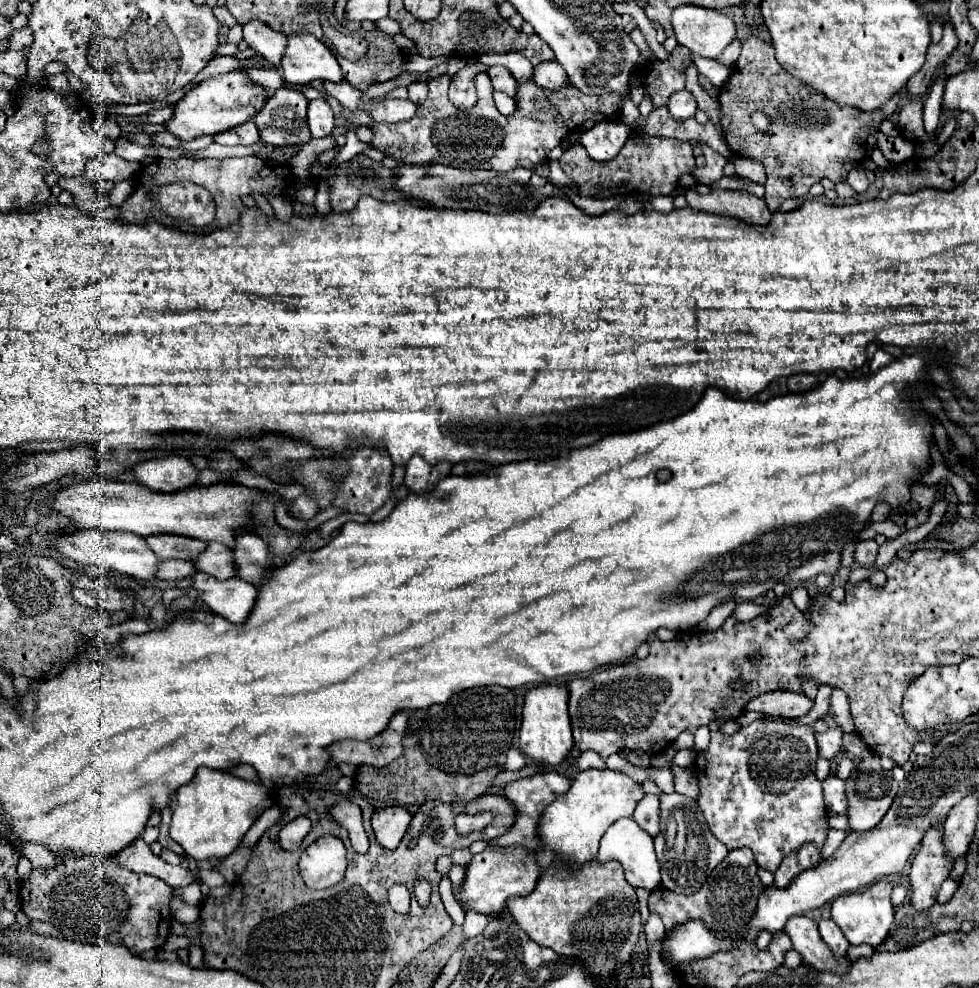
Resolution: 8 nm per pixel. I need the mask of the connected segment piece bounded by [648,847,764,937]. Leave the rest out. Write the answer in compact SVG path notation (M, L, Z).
M740 847L728 853L728 857L710 873L710 877L706 879L706 883L700 887L696 895L678 895L674 891L658 887L652 891L648 899L648 907L652 913L662 917L668 931L688 919L702 919L712 929L718 929L718 931L722 929L722 931L728 931L732 937L740 937L748 917L756 909L758 895L764 889L756 871L758 871L758 865L752 857L752 851Z

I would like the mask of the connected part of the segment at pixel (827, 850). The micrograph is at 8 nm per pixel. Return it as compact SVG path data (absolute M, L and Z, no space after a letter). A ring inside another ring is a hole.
M829 828L827 839L822 847L821 854L823 858L829 857L838 849L847 833L845 831Z

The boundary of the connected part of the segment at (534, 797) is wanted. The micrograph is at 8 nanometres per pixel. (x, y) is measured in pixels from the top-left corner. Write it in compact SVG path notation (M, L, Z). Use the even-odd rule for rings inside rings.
M542 771L536 773L532 777L520 777L516 781L510 781L504 785L502 789L502 797L506 797L512 805L514 805L514 823L512 827L498 839L492 841L492 845L500 845L500 847L512 847L512 845L520 845L524 849L534 851L538 847L538 839L536 839L536 825L538 825L538 817L542 813L542 809L552 803L558 795L562 795L566 789L570 787L570 781L556 773L556 771Z

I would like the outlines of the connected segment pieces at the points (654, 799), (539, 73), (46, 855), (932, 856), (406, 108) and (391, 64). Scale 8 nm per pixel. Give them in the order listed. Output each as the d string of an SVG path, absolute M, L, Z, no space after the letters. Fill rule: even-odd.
M644 795L640 805L634 809L634 821L652 837L658 833L660 823L658 823L658 811L660 811L660 799L658 795Z
M544 61L544 65L534 67L532 81L542 85L542 87L548 87L548 89L558 89L558 87L562 87L568 81L568 77L566 77L566 73L564 73L560 63Z
M18 843L22 849L22 855L30 859L30 863L34 865L34 869L48 869L58 865L60 857L56 853L52 853L50 849L46 849L46 845L36 845L36 843Z
M942 825L928 829L922 839L922 847L910 867L910 907L916 911L928 911L938 897L942 881L946 881L952 863L944 857Z
M388 99L382 101L376 109L372 109L372 117L378 123L398 123L398 121L408 121L416 113L416 105L408 99Z
M378 31L378 33L366 33L366 39L368 39L368 53L364 57L360 57L358 61L352 63L352 61L336 55L338 61L342 65L346 65L344 75L350 77L350 81L356 87L368 87L372 83L384 81L386 75L388 75L388 79L400 75L406 55L402 57L400 49L392 41L392 37ZM386 65L388 65L388 71L386 71Z

